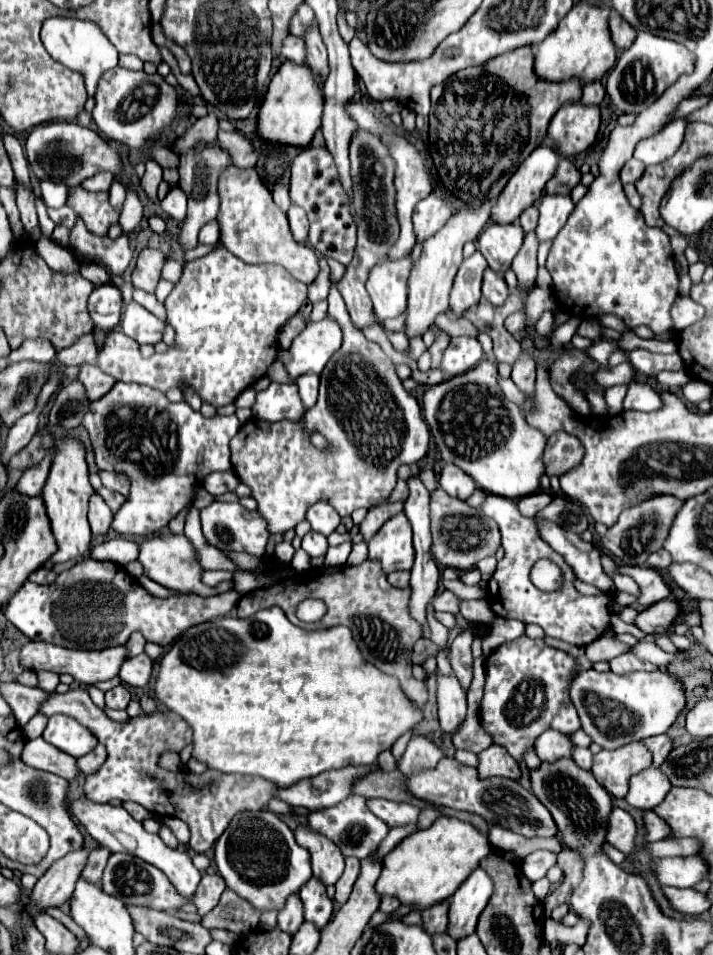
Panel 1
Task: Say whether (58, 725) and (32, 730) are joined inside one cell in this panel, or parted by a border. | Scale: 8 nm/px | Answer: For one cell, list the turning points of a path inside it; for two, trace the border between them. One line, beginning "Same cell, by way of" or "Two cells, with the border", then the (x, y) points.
Two cells, with the border (42, 737), (43, 732), (47, 727), (49, 717)

